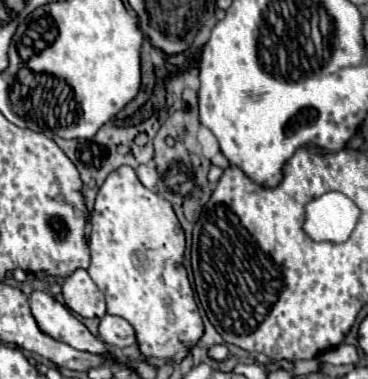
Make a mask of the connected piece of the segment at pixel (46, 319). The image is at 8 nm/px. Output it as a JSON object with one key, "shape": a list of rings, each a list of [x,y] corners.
{"shape":[[[32,292],[30,310],[34,314],[34,320],[38,322],[38,328],[54,340],[66,342],[76,350],[108,354],[106,344],[100,338],[92,336],[88,328],[78,318],[74,318],[72,312],[54,296],[46,292]]]}

